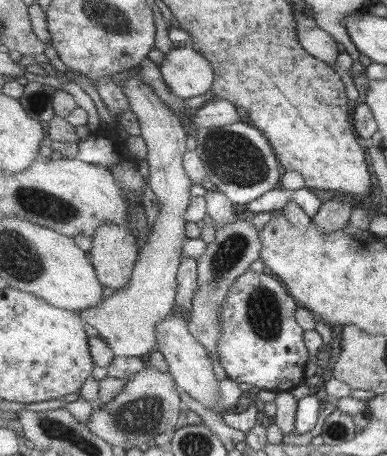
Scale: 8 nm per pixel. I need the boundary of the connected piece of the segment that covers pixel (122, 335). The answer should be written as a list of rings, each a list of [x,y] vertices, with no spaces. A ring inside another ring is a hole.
[[[136,70],[126,72],[120,78],[122,78],[122,83],[119,84],[123,86],[125,94],[129,96],[132,112],[137,116],[140,124],[140,136],[148,146],[148,155],[145,158],[144,164],[148,165],[151,170],[151,182],[149,184],[156,198],[159,200],[159,214],[156,221],[150,227],[147,243],[142,247],[131,281],[112,297],[105,298],[99,306],[79,312],[79,315],[81,315],[85,323],[97,330],[99,336],[106,340],[117,357],[146,357],[157,346],[157,323],[161,323],[165,317],[173,314],[173,311],[177,309],[177,278],[182,259],[185,257],[184,244],[187,241],[187,234],[185,234],[187,232],[187,217],[185,217],[187,209],[185,208],[189,208],[189,202],[192,199],[191,186],[193,186],[194,182],[184,167],[184,157],[189,151],[189,135],[187,131],[185,132],[185,126],[183,126],[181,118],[157,95],[155,89],[148,86],[139,77]]]

